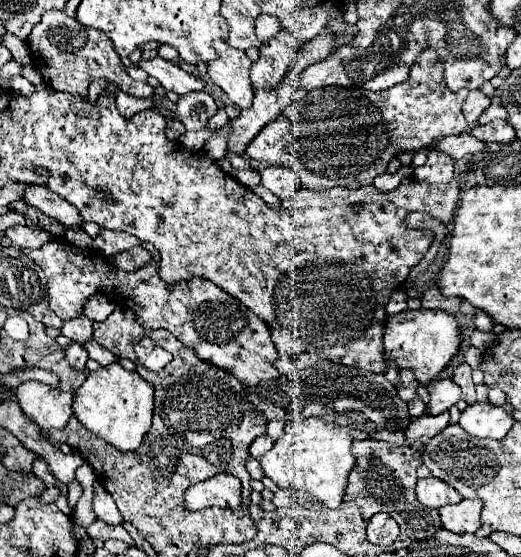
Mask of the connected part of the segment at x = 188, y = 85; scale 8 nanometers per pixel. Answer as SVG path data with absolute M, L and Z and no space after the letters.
M155 57L151 61L139 61L139 67L145 69L151 77L155 77L165 87L165 91L185 95L189 91L205 89L205 81L201 79L201 75L191 75L183 67L171 61L165 61L161 57Z

